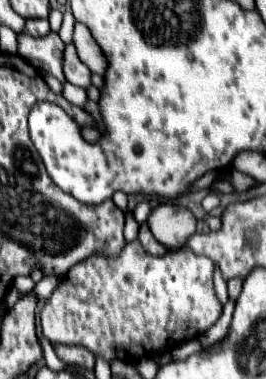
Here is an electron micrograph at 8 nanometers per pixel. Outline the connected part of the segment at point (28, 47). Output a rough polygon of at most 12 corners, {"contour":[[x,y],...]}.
{"contour":[[17,35],[17,53],[33,67],[43,67],[61,83],[59,35],[33,39]]}

